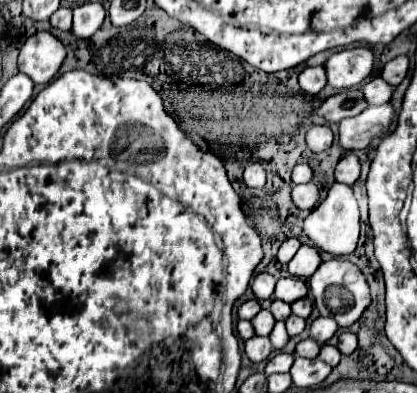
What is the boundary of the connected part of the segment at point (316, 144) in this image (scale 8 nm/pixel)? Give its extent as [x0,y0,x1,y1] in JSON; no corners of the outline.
[306,126,334,152]

